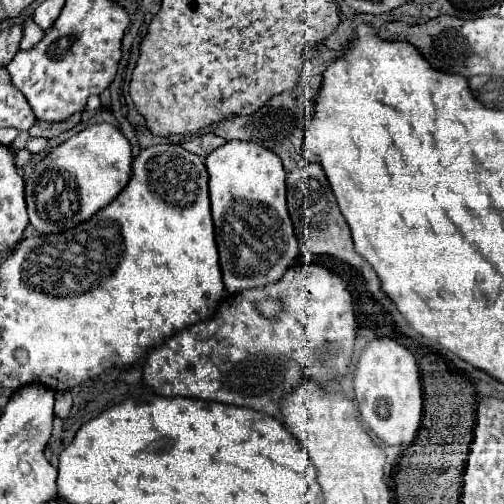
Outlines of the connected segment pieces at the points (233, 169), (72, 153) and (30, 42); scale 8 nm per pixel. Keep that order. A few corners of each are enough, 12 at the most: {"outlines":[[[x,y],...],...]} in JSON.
{"outlines":[[[206,157],[224,291],[276,283],[300,255],[280,157]],[[90,125],[24,183],[30,225],[76,227],[132,175],[128,139]],[[24,17],[22,49],[34,47],[44,37],[32,17]]]}

